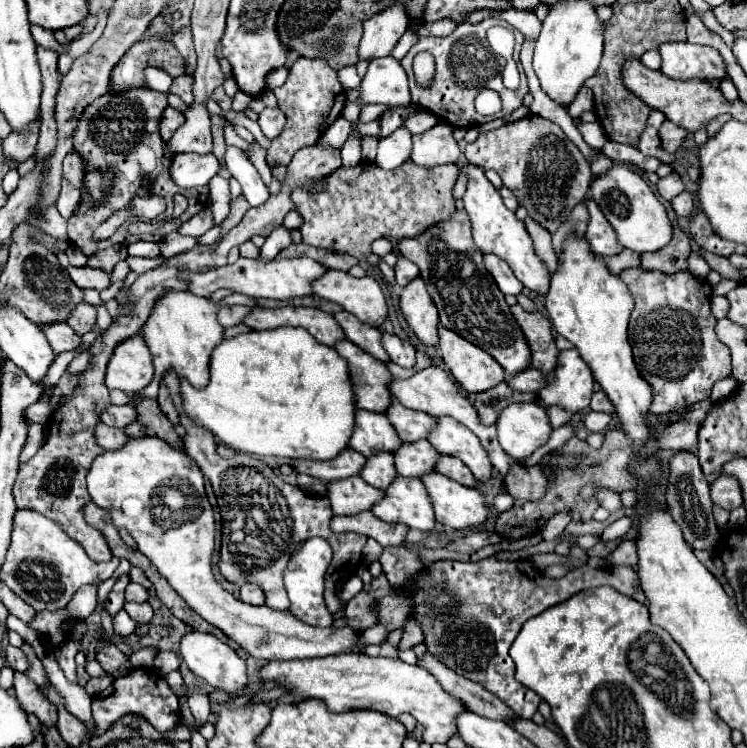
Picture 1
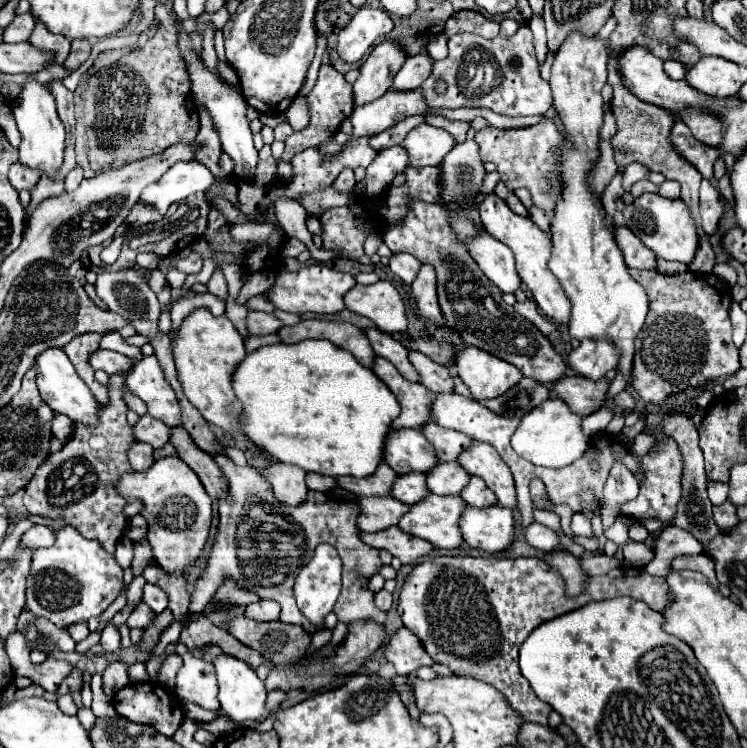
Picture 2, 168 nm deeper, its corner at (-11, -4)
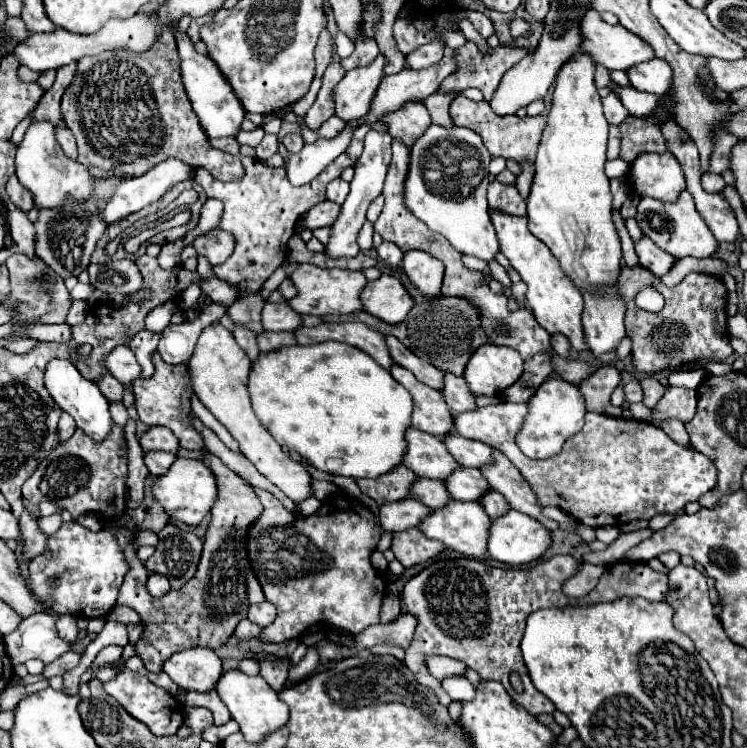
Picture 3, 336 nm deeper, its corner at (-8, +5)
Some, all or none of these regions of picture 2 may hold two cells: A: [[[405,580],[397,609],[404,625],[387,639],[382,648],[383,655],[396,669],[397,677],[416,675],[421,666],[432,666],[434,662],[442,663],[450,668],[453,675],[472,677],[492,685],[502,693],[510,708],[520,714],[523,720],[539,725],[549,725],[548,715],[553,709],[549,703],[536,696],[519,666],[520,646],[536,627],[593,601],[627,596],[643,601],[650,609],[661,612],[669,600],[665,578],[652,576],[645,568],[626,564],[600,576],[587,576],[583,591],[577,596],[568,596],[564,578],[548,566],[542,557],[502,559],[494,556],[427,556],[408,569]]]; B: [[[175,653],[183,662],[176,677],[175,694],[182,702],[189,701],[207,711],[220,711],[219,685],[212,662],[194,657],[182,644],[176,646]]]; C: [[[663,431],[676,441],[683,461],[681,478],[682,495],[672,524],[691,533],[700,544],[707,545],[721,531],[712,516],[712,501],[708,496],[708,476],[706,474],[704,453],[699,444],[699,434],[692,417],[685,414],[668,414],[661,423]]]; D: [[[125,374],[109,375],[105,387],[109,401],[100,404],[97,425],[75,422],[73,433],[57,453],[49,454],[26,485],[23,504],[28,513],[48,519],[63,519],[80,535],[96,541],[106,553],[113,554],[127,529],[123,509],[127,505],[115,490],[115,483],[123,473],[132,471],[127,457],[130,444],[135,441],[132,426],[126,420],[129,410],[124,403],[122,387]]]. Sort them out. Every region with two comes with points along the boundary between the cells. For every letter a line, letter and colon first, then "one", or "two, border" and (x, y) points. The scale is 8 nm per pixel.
A: two, border (403, 626), (407, 627), (419, 639), (425, 651), (435, 661)
B: one
C: one
D: one

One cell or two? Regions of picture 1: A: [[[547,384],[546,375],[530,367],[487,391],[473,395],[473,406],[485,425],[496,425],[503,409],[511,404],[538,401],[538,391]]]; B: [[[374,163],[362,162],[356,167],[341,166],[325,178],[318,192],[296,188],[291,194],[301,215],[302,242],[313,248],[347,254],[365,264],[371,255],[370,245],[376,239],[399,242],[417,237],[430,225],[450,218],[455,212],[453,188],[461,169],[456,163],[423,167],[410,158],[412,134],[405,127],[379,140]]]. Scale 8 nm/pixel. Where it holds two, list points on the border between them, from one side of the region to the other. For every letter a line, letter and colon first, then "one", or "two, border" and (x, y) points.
A: two, border (505, 381), (517, 390), (531, 391), (537, 394)
B: two, border (410, 158), (407, 158), (398, 167), (389, 170), (373, 163)

